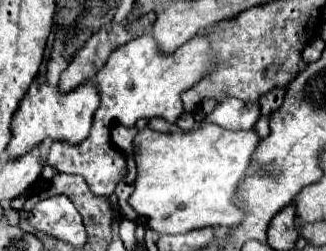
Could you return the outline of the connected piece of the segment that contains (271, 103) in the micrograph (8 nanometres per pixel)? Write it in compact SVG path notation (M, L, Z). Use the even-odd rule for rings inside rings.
M279 86L279 88L271 90L271 94L265 94L263 98L259 98L259 102L263 102L261 114L271 114L271 112L275 112L275 110L281 106L283 96L285 96L285 86Z

